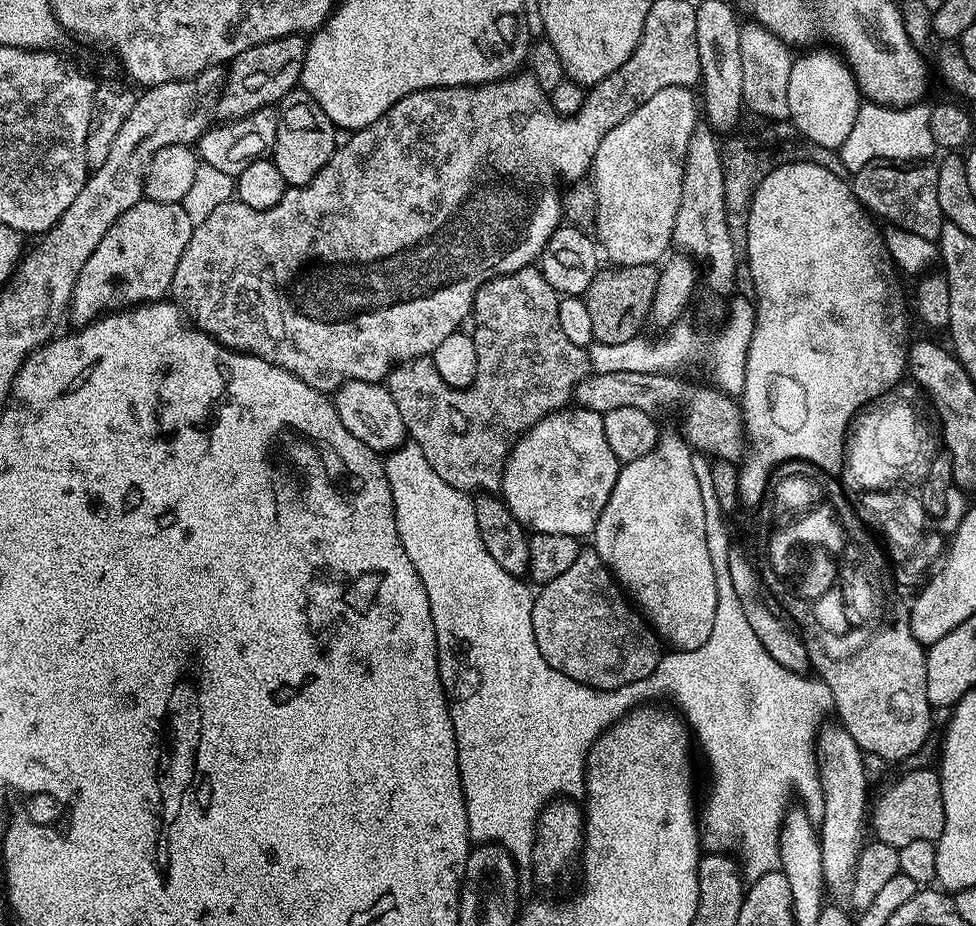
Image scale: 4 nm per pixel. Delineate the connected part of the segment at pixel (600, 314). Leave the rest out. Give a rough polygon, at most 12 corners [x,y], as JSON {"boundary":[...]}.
{"boundary":[[656,264],[604,266],[582,299],[595,343],[641,335]]}

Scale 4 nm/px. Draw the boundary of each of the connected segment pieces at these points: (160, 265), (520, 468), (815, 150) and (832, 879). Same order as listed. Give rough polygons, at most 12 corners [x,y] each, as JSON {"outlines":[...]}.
{"outlines":[[[142,198],[74,286],[70,320],[163,301],[193,227]],[[569,406],[500,483],[533,533],[588,538],[618,482],[603,415]],[[791,122],[729,135],[720,154],[726,226],[748,251],[748,215],[762,178],[806,162],[844,176],[837,149]],[[833,726],[816,737],[818,824],[829,897],[847,901],[864,848],[865,753]]]}

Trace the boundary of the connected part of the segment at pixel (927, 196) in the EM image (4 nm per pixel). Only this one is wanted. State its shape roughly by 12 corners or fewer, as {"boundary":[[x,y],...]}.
{"boundary":[[875,160],[854,172],[869,212],[925,240],[944,219],[933,163]]}

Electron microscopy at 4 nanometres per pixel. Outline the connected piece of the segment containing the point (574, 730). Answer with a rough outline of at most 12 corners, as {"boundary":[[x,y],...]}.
{"boundary":[[418,446],[384,460],[468,839],[527,861],[641,689],[566,678]]}

